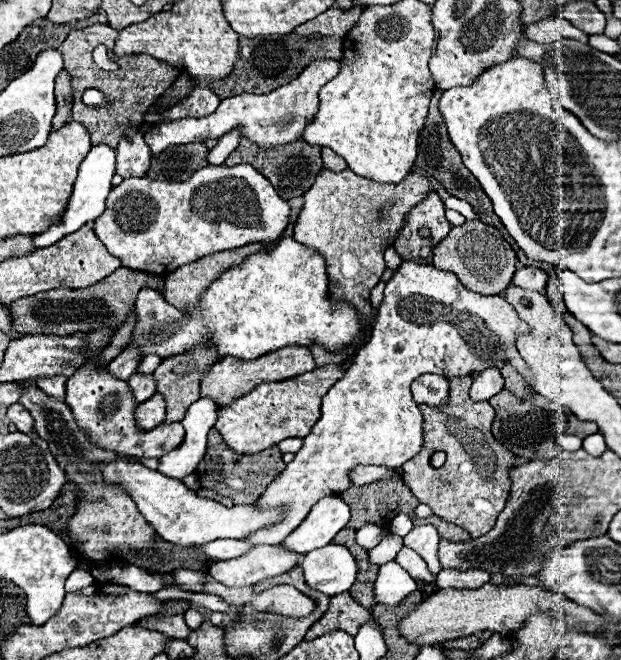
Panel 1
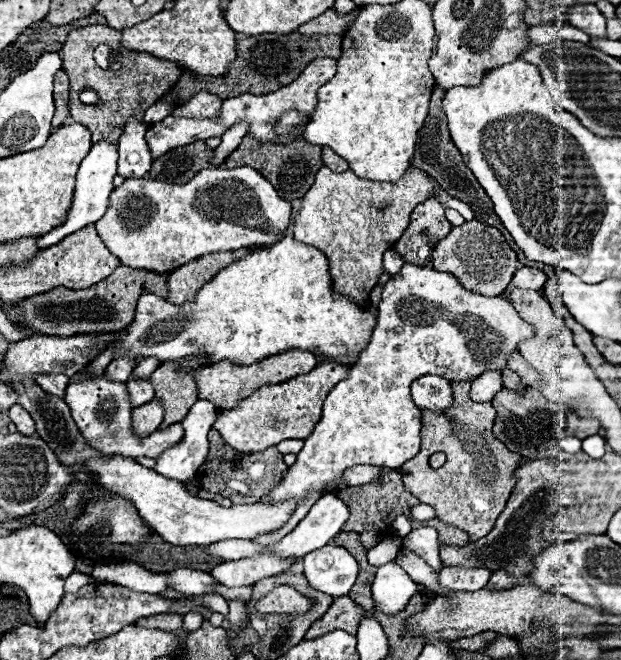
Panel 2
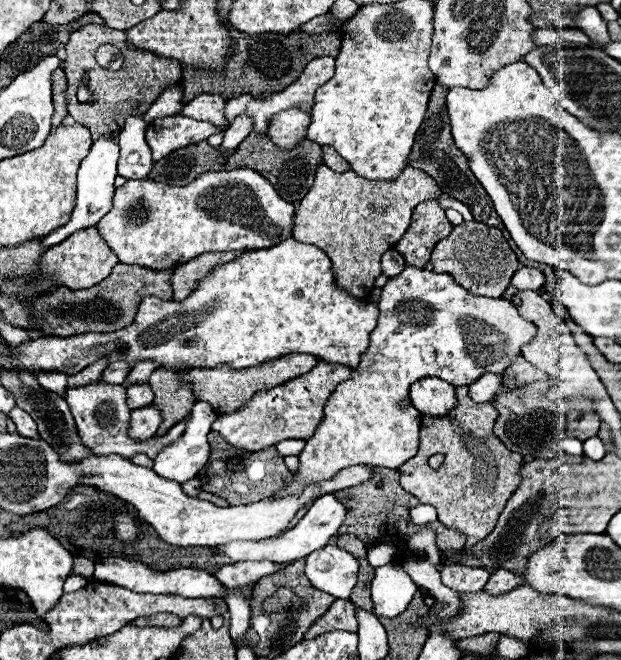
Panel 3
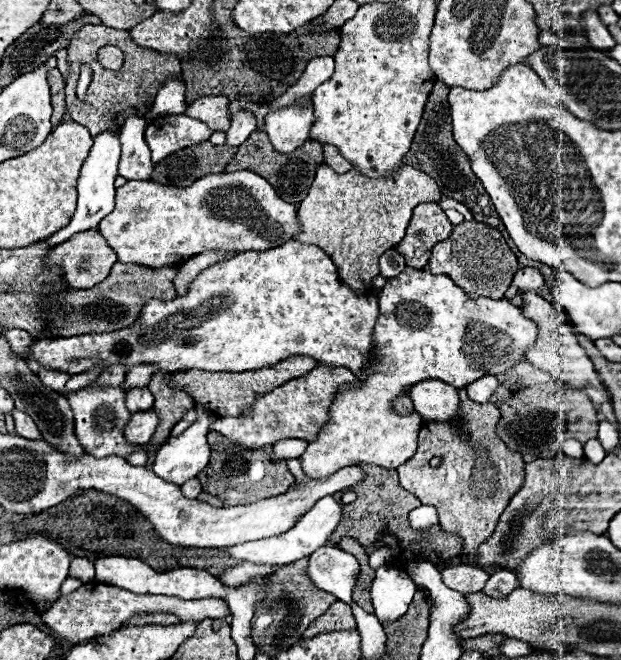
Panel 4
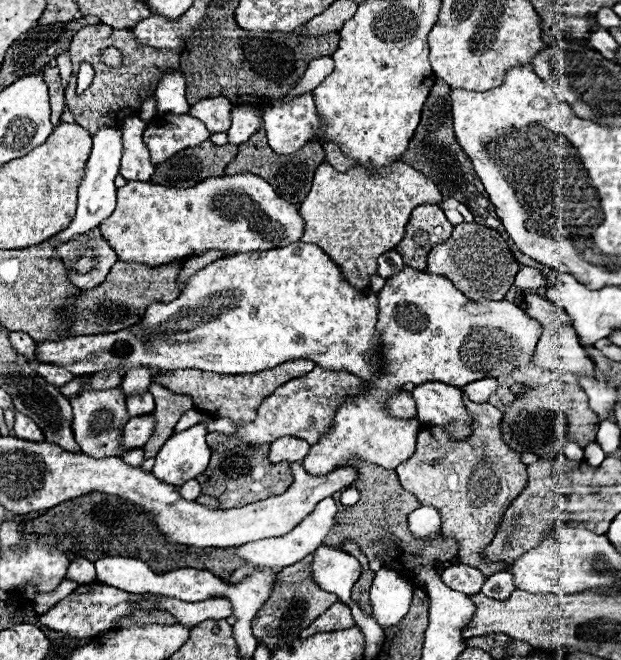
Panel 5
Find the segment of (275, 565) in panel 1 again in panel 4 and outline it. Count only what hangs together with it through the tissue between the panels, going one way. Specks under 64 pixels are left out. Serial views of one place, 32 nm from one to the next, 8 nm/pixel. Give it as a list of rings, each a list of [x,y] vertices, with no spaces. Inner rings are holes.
[[[242,562],[236,568],[224,570],[224,574],[220,576],[220,580],[224,584],[228,584],[228,586],[238,586],[238,584],[244,584],[244,582],[252,580],[254,576],[268,574],[268,572],[274,572],[274,568],[272,566],[262,566],[262,564],[252,564],[252,562]]]

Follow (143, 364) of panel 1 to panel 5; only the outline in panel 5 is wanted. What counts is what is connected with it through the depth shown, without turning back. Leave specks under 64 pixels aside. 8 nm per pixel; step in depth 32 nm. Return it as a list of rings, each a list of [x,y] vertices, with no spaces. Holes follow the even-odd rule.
[[[128,370],[122,378],[122,384],[120,384],[120,390],[124,392],[126,398],[134,396],[134,394],[144,394],[148,392],[150,384],[152,384],[152,376],[150,376],[152,370]]]

